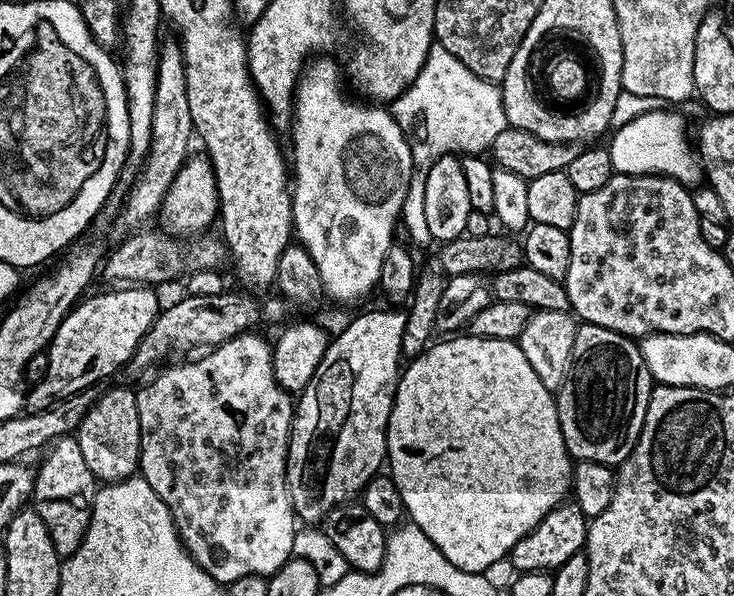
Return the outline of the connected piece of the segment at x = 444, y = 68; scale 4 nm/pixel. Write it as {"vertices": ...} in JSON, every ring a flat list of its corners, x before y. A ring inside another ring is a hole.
{"vertices":[[433,43,418,78,411,86,411,96,413,102,420,107,421,114,428,119,426,135,429,144,444,154,487,153,494,138,498,138,498,134,502,134,502,130,509,127,503,91,493,81,478,78,478,74,474,74,462,62,458,62,458,58,454,58,454,54,450,54,450,50,446,50,441,44]]}

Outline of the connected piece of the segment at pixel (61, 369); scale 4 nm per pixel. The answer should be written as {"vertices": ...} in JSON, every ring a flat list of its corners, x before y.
{"vertices":[[148,286,101,291,97,296,85,295,58,326,46,349,46,374,35,381,33,388,31,385,26,396,31,411,43,412,56,401,99,385,99,380,114,375,119,368,121,371,162,311,162,303]]}

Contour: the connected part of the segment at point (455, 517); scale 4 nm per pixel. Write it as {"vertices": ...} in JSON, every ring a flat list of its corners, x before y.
{"vertices":[[456,334,451,338,444,338,441,344,436,342,426,347,419,357,403,369,402,375,397,379,386,446,386,464,389,469,392,467,390,475,398,486,398,494,402,494,407,519,417,524,422,534,426,534,426,538,430,538,430,542,434,542,434,546,438,546,444,557,454,562,454,566,458,566,458,570,467,572,487,573,488,568,494,567,503,556,505,559,511,553,512,547,522,538,526,538,526,534,530,534,530,530,534,530,534,526,538,526,538,522,542,522,542,518,550,514,550,510,565,503,572,486,574,461,564,445,553,393,549,392,546,386,542,386,542,378,534,374,530,362,526,362,526,354,522,354,519,343,515,340,483,340,477,336]]}

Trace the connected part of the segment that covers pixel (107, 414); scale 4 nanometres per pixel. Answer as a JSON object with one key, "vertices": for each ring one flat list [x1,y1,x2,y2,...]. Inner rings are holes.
{"vertices":[[128,388,101,391,96,397,96,405,88,411,86,418,82,418,75,437,82,450,82,458,86,458,86,466,90,466,97,481,115,482,137,475,140,466,140,423,136,392]]}

